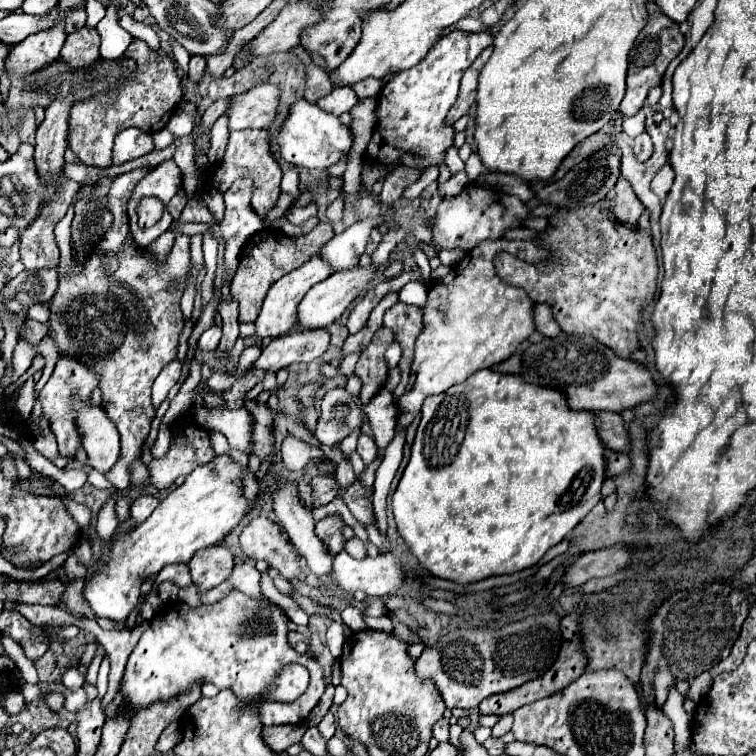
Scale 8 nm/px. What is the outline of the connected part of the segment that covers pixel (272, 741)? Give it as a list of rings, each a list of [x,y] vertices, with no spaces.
[[[306,724],[296,726],[264,726],[262,728],[262,740],[268,744],[272,752],[284,752],[288,746],[298,744],[302,734],[306,732]]]

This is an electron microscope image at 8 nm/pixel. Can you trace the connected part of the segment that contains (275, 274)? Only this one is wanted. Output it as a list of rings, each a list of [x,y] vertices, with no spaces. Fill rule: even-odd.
[[[318,222],[318,226],[310,234],[298,236],[298,238],[286,236],[278,228],[264,228],[264,230],[256,232],[250,238],[250,242],[246,242],[246,246],[242,248],[240,266],[238,266],[236,276],[232,280],[232,286],[230,286],[230,292],[236,294],[236,298],[240,302],[240,322],[256,322],[258,312],[262,308],[262,300],[264,300],[266,292],[270,290],[270,286],[278,278],[288,274],[290,270],[300,268],[312,256],[316,256],[320,246],[324,246],[332,236],[334,236],[334,230],[328,222]]]

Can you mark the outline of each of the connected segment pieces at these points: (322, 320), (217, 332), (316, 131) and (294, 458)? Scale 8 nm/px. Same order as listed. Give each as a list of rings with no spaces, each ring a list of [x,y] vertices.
[[[358,266],[356,270],[350,270],[344,274],[332,274],[326,280],[312,286],[298,306],[298,324],[302,326],[302,330],[318,330],[318,328],[326,328],[334,324],[344,314],[344,310],[350,306],[350,302],[356,296],[360,296],[360,292],[374,278],[374,274],[376,270],[372,270],[372,266],[366,266],[366,268]]]
[[[218,324],[204,330],[204,334],[200,336],[200,350],[216,350],[220,336],[222,336],[222,328]]]
[[[298,100],[288,108],[288,118],[276,132],[276,142],[280,156],[288,164],[308,170],[326,170],[328,166],[336,164],[344,154],[350,152],[352,134],[348,126],[340,124],[338,116],[328,114],[316,104],[310,104],[306,100]]]
[[[288,436],[284,442],[282,442],[282,464],[288,468],[288,470],[302,470],[310,458],[316,456],[316,446],[310,446],[294,436]]]

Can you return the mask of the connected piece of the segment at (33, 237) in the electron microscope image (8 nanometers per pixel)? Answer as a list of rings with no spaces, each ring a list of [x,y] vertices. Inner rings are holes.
[[[64,178],[64,190],[56,194],[56,202],[52,202],[52,206],[48,206],[48,210],[44,210],[44,214],[40,214],[40,218],[20,234],[20,256],[26,270],[58,266],[60,250],[54,240],[54,226],[66,214],[80,188],[82,186],[78,182]]]

